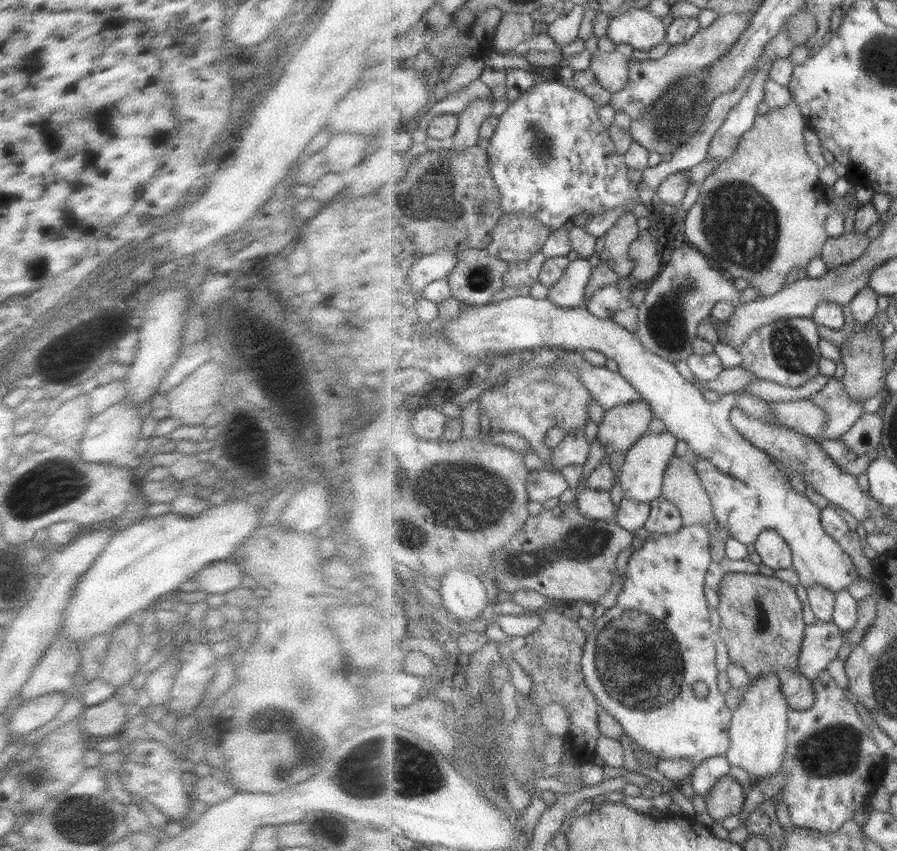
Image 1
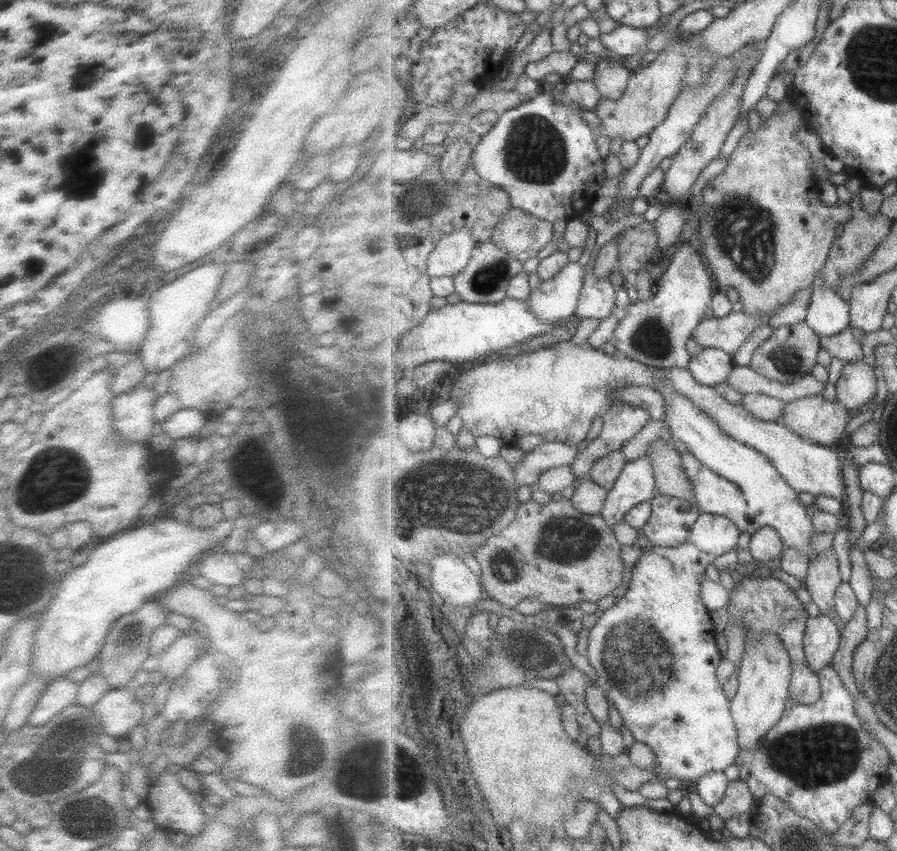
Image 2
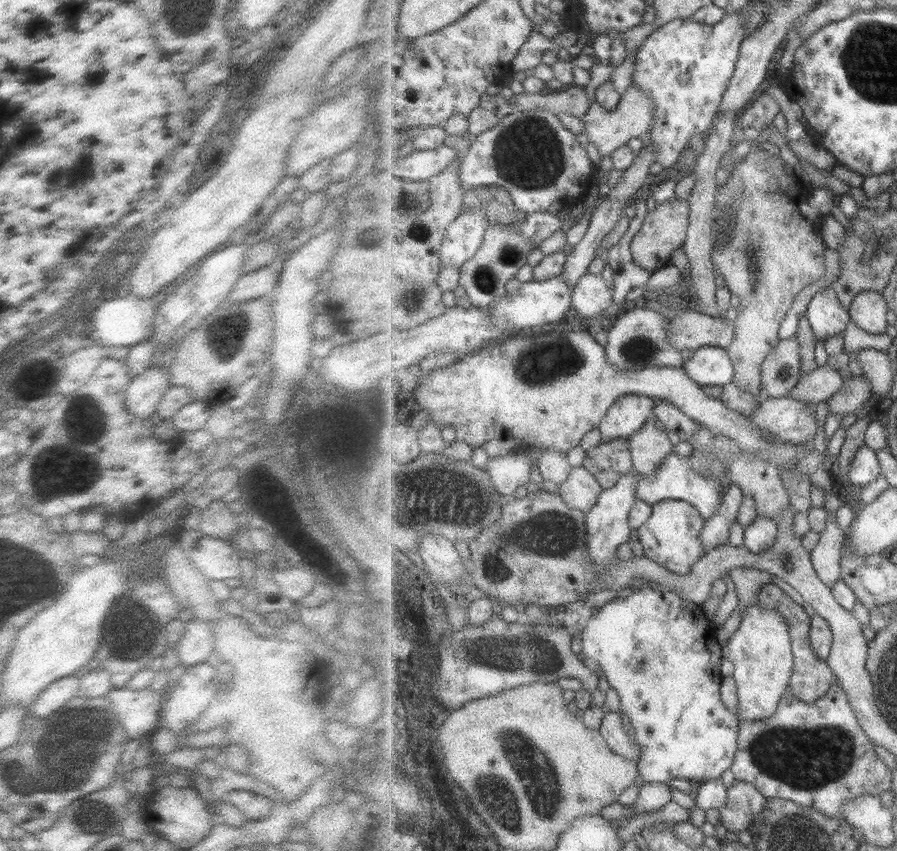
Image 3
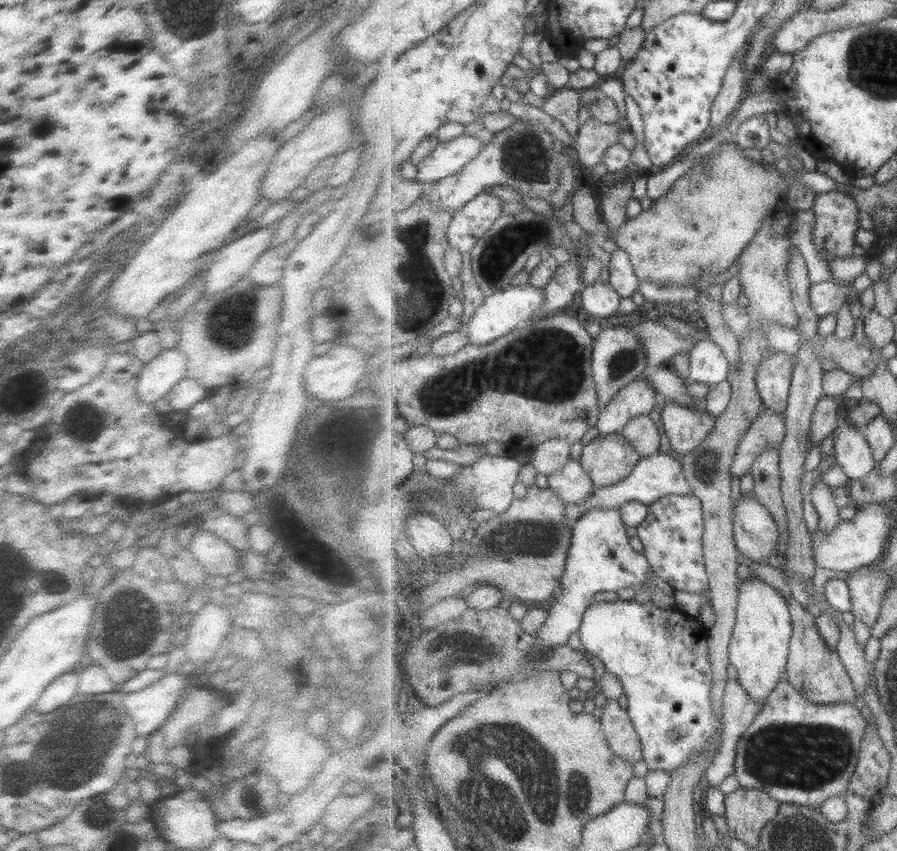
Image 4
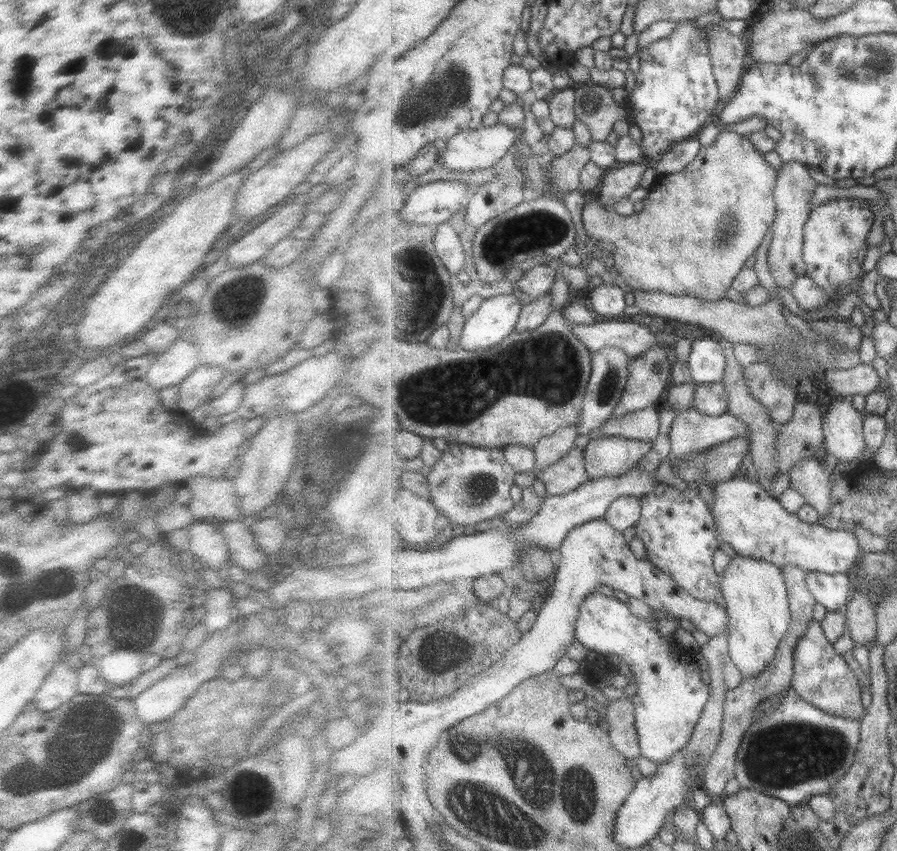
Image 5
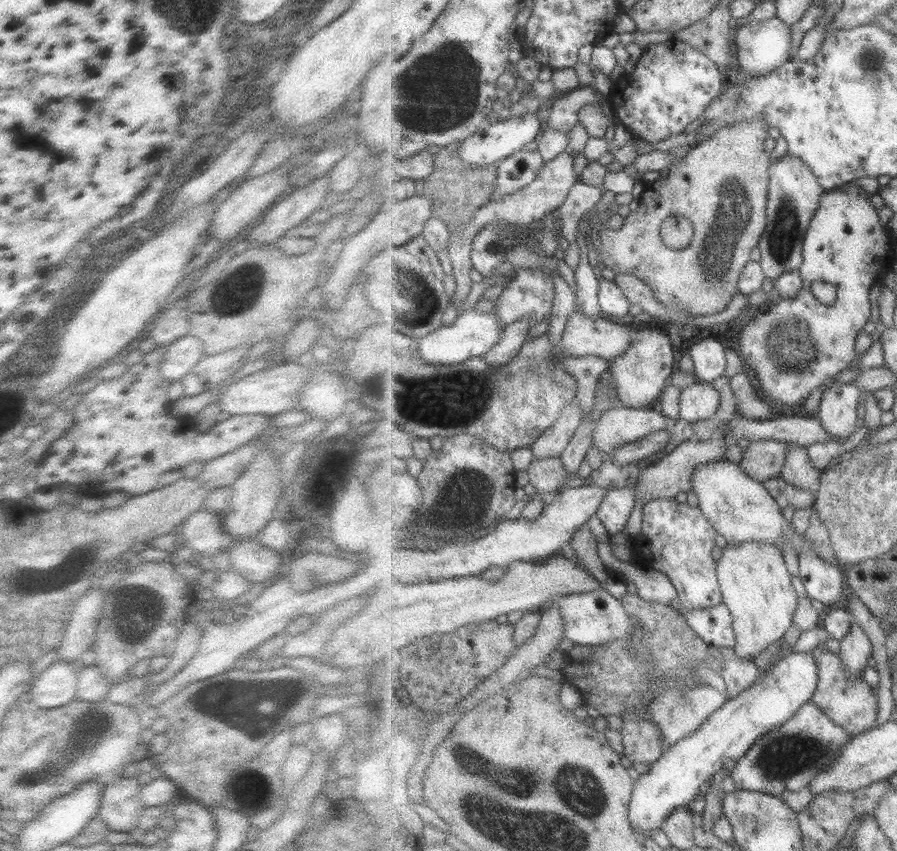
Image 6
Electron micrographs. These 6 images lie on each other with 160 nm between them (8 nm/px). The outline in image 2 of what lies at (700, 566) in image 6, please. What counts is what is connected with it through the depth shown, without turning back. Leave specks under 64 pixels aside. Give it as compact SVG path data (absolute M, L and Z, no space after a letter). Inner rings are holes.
M657 494L651 504L651 518L641 530L649 547L677 548L685 544L702 515L699 507L681 497L661 494Z

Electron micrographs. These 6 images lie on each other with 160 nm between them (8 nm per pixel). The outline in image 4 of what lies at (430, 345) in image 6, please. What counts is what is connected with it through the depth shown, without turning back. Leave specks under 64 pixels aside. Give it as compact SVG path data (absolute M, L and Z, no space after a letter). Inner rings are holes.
M531 284L523 287L510 286L501 291L496 291L486 298L483 305L475 312L473 318L464 324L464 330L469 338L470 345L484 346L494 343L495 340L507 336L528 322L540 318L538 312L545 304L545 290L535 288Z

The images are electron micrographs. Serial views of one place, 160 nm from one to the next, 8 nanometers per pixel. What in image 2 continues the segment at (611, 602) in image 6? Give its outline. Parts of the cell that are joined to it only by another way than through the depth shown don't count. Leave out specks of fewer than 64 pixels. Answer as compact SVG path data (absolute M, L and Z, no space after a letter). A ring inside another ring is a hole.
M702 513L691 529L690 538L685 544L677 548L668 547L648 547L639 559L635 568L632 570L633 579L628 585L626 593L612 607L598 614L598 619L588 632L588 647L586 648L586 656L588 662L597 672L597 685L608 696L616 710L619 712L623 727L627 735L633 742L643 742L655 751L657 760L653 764L651 770L657 771L659 781L665 783L666 780L677 779L681 781L698 782L703 776L709 775L711 772L724 772L725 768L729 768L731 764L736 765L738 757L741 755L738 742L738 728L734 723L734 716L731 712L730 697L726 695L724 684L719 682L717 678L717 666L721 662L721 652L717 648L717 640L715 640L715 623L711 618L711 610L703 602L702 579L706 576L706 568L713 563L719 556L723 556L733 550L736 550L737 542L739 542L739 534L741 529L730 519L730 517L719 516L717 514Z

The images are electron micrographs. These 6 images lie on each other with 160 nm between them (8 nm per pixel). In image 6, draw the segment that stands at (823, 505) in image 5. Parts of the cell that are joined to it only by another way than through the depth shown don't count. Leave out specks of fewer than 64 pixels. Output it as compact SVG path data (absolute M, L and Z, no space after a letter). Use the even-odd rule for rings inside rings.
M791 446L779 476L787 486L817 493L821 476L822 471L815 468L806 447Z

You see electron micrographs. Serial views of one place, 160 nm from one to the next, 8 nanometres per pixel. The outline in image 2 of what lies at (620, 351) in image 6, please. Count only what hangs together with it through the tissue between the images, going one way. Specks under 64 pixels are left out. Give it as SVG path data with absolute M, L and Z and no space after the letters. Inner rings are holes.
M745 310L733 312L725 318L703 318L693 332L692 340L703 349L717 348L734 355L750 338L756 328L767 326L773 317L753 317Z

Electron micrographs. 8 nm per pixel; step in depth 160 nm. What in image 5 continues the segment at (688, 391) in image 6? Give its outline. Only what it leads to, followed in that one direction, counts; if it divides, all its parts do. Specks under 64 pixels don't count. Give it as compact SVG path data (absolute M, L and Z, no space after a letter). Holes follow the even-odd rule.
M722 382L696 385L692 408L703 415L719 416L728 411L728 396Z

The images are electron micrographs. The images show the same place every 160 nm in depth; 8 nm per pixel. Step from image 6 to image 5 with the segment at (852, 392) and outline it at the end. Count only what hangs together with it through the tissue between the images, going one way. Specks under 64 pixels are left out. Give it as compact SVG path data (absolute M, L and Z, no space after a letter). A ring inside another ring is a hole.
M839 397L831 403L824 418L824 445L827 447L828 454L835 456L839 462L852 461L859 457L862 458L862 454L867 447L866 437L864 436L864 420L866 416L853 406L853 398Z

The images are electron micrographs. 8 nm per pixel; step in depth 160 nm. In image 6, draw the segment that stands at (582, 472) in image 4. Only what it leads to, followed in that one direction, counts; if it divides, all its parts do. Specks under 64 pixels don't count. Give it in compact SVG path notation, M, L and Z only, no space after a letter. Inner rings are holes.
M560 457L535 459L526 470L530 483L538 493L558 492L564 487L574 484L570 474L566 472Z

